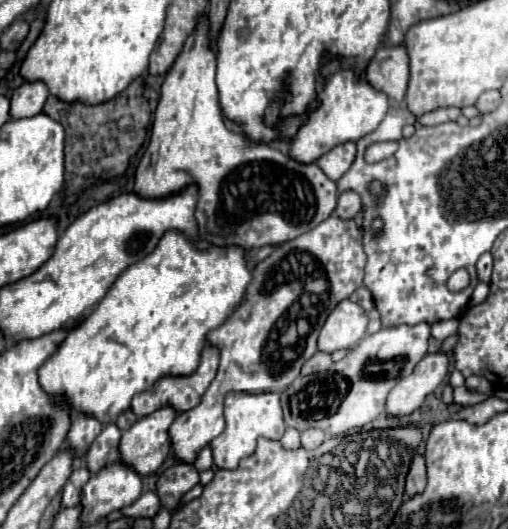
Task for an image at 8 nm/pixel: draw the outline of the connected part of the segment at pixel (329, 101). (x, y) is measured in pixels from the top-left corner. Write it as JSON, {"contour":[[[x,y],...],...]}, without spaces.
{"contour":[[[350,68],[338,70],[332,76],[328,76],[326,84],[318,92],[320,108],[310,114],[310,120],[306,126],[298,130],[298,136],[290,142],[290,156],[302,164],[316,162],[322,154],[332,150],[338,144],[344,142],[356,142],[362,136],[370,134],[386,116],[390,100],[382,90],[374,88],[364,74],[358,74]]]}

